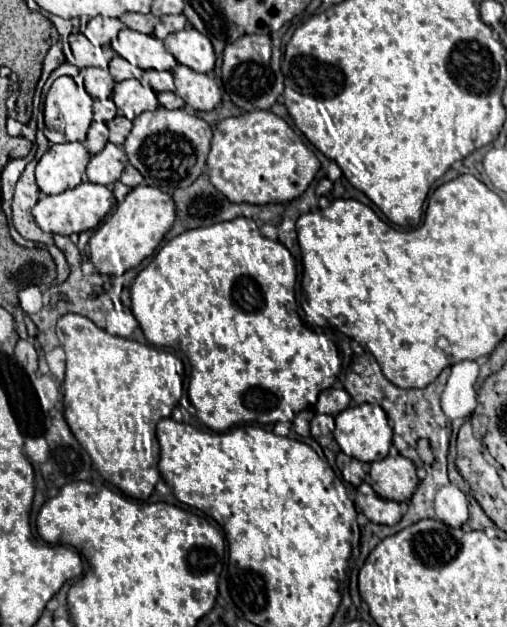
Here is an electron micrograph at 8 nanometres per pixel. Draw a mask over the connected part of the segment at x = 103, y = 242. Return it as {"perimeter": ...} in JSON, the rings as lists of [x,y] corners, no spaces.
{"perimeter":[[[137,186],[93,232],[89,240],[89,260],[93,262],[97,272],[107,276],[121,276],[129,268],[139,266],[157,250],[159,242],[169,232],[173,220],[175,204],[171,194],[165,194],[151,186]]]}

